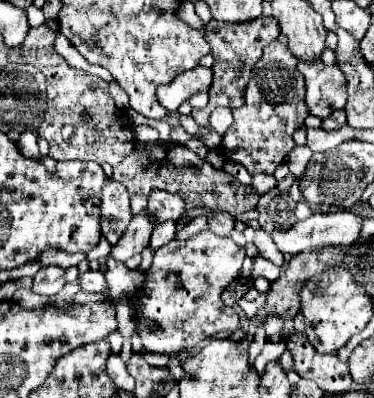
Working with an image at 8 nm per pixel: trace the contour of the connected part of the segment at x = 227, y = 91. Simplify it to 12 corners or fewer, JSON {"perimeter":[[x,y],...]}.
{"perimeter":[[274,17],[204,27],[214,81],[192,109],[202,129],[216,107],[242,107],[262,49],[280,35]]}

